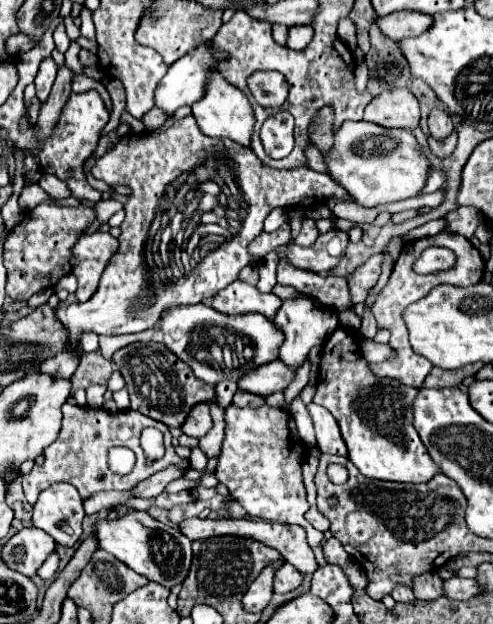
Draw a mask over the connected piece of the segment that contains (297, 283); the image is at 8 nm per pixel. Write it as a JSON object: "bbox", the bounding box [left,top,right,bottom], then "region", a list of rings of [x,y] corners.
{"bbox":[278,243,350,311],"region":[[[286,243],[284,247],[278,247],[278,283],[280,285],[290,285],[294,289],[298,289],[300,293],[306,293],[310,297],[314,297],[316,301],[320,301],[322,305],[342,311],[350,307],[350,295],[348,295],[348,283],[344,277],[336,277],[336,275],[318,275],[314,271],[300,271],[298,267],[292,267],[292,263],[288,263],[286,253],[288,253],[290,243]]]}

